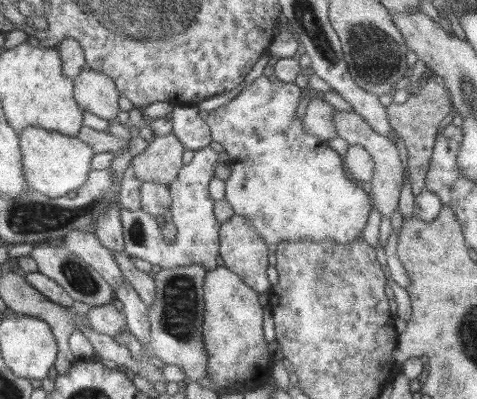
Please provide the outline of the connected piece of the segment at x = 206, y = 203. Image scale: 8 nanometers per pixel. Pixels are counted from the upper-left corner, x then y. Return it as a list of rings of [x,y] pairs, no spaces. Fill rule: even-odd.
[[[209,145],[208,148],[194,150],[193,159],[183,164],[177,177],[168,184],[171,192],[172,222],[176,225],[177,235],[174,243],[166,243],[156,219],[143,211],[120,210],[125,252],[130,257],[146,259],[162,269],[181,266],[202,265],[207,272],[214,270],[219,254],[219,228],[213,212],[214,200],[209,193],[209,182],[214,177],[214,167],[218,164],[218,153]]]

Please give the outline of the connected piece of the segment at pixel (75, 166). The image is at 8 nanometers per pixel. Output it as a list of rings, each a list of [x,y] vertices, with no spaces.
[[[27,126],[18,134],[23,171],[30,189],[48,198],[56,198],[78,190],[86,182],[95,155],[88,143],[39,126]]]

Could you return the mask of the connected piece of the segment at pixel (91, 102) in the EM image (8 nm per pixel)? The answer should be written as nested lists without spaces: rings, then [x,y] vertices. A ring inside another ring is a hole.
[[[86,66],[73,83],[74,98],[83,111],[88,110],[107,121],[117,118],[118,112],[121,111],[121,94],[112,78]]]

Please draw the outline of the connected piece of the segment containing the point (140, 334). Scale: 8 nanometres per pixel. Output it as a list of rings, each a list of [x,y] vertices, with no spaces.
[[[126,281],[122,286],[114,289],[114,298],[124,304],[122,312],[126,317],[126,328],[139,342],[149,342],[150,323],[148,308],[145,302],[139,297],[134,287]]]

